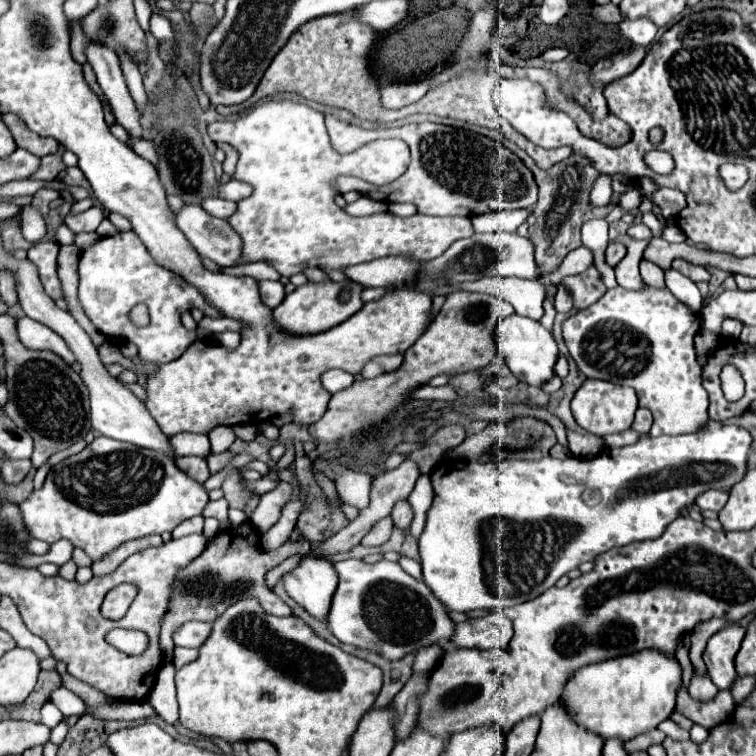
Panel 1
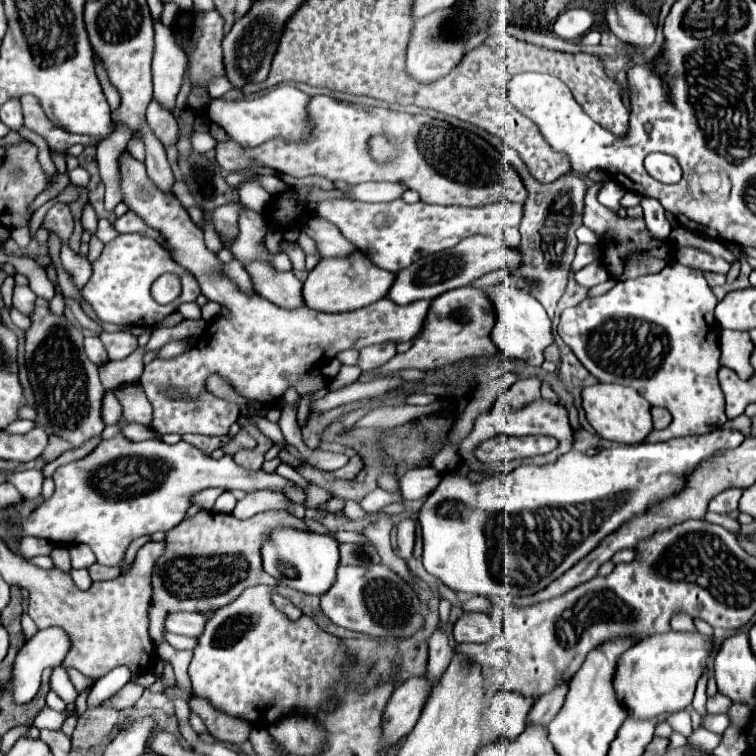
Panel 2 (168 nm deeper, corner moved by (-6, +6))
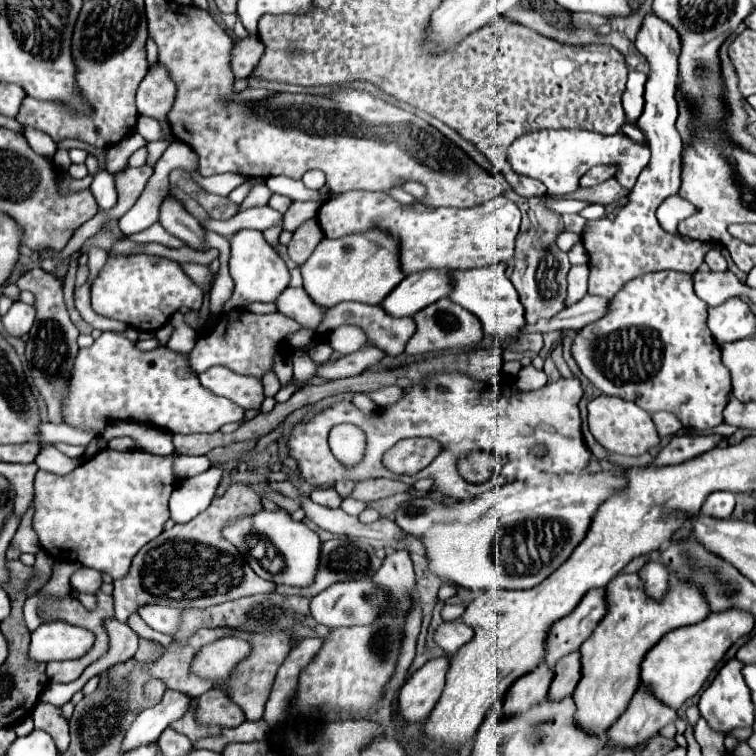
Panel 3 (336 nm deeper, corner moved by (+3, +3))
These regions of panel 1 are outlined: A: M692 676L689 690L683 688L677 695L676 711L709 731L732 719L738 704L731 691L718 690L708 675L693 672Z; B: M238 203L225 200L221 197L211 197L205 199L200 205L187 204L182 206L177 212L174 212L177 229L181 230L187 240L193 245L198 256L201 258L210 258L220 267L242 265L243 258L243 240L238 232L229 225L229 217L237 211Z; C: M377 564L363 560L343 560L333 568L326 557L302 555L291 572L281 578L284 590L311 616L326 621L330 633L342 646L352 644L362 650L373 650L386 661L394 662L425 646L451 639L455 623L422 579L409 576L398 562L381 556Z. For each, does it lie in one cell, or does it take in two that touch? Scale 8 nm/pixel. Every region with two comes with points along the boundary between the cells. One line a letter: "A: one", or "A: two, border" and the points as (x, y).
A: two, border (719, 690), (711, 699), (705, 701), (694, 699), (688, 691)
B: two, border (200, 205), (212, 215), (227, 220)
C: two, border (335, 568), (337, 584), (330, 599), (328, 612), (325, 617), (326, 620)

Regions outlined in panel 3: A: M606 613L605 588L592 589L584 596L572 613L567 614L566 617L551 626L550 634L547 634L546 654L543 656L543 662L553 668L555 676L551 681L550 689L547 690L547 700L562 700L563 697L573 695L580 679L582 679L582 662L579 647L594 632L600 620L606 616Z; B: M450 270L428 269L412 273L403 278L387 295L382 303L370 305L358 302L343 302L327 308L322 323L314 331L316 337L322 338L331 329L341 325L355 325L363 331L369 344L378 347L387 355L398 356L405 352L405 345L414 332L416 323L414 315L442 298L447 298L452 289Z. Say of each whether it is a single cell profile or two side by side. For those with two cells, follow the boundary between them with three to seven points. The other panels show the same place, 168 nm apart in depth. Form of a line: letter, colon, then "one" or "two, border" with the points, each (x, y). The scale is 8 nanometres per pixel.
A: two, border (578, 650), (565, 654), (553, 668)
B: two, border (379, 303), (391, 316), (409, 316), (413, 318)

